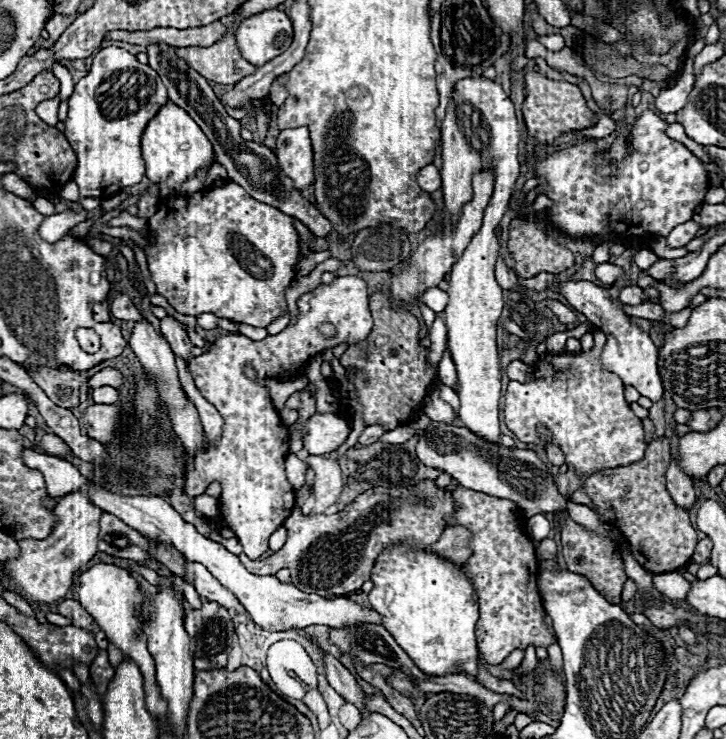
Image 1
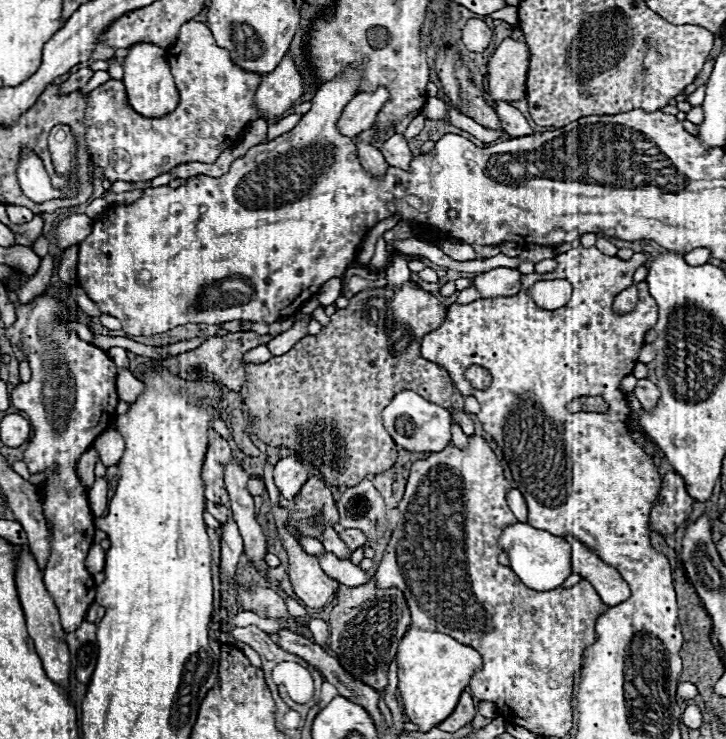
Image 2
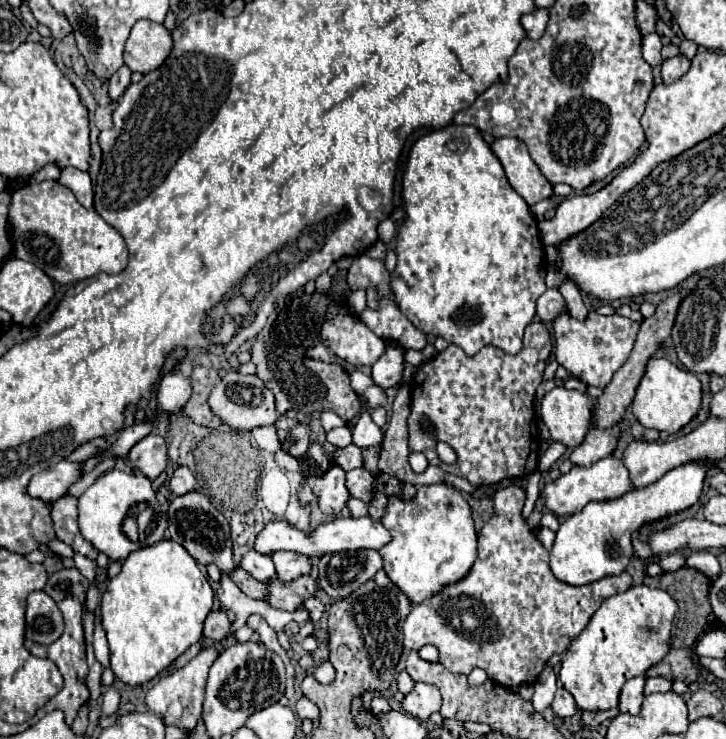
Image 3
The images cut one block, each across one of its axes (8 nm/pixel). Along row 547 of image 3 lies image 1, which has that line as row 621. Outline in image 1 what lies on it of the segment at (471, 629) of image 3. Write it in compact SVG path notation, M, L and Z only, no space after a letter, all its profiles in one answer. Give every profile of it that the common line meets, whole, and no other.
M460 484L448 488L460 506L456 510L456 516L448 522L448 526L462 524L472 532L472 556L464 562L462 570L464 574L474 582L476 594L478 594L478 604L480 604L480 620L476 624L476 638L478 638L478 648L482 658L488 664L498 664L502 662L512 650L516 648L526 648L528 644L532 646L548 646L552 644L552 634L548 632L544 624L544 608L542 608L542 598L536 588L538 580L538 560L536 552L532 548L532 542L528 540L528 534L522 524L522 516L518 512L518 506L510 500L504 498L492 498L482 492L472 492Z

